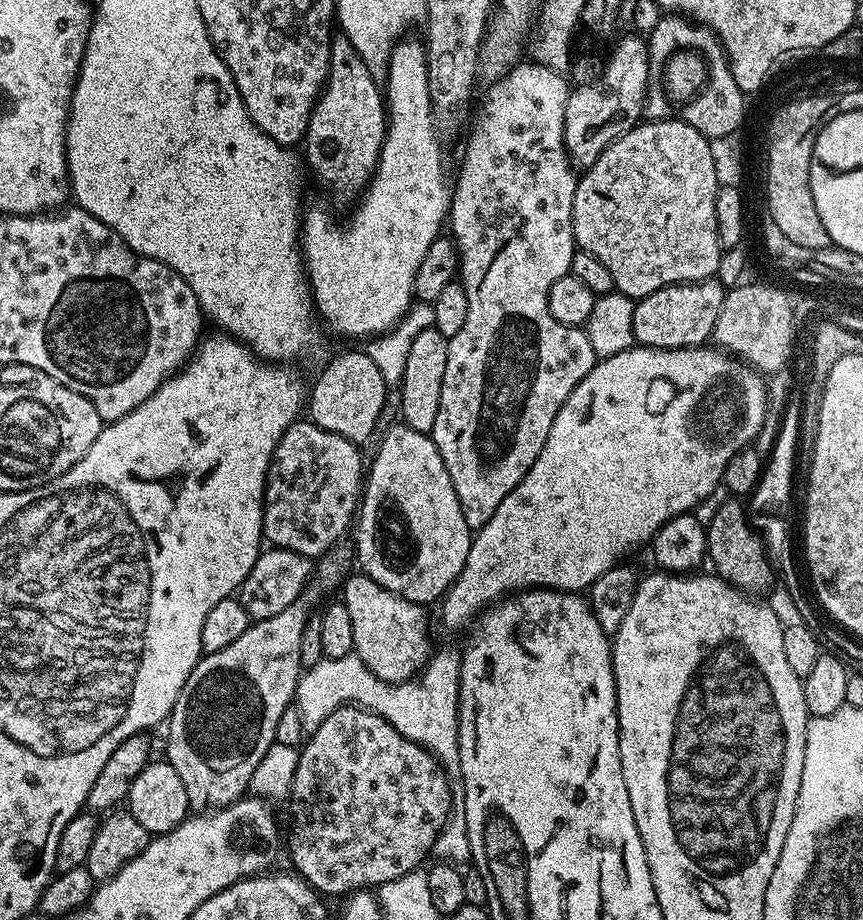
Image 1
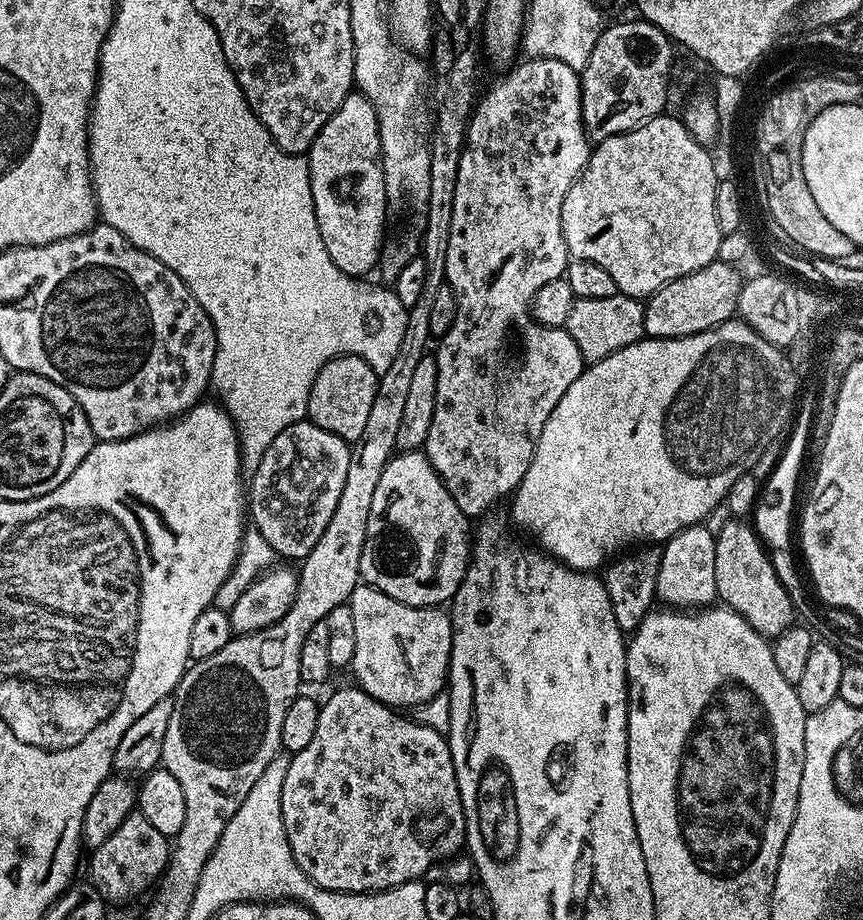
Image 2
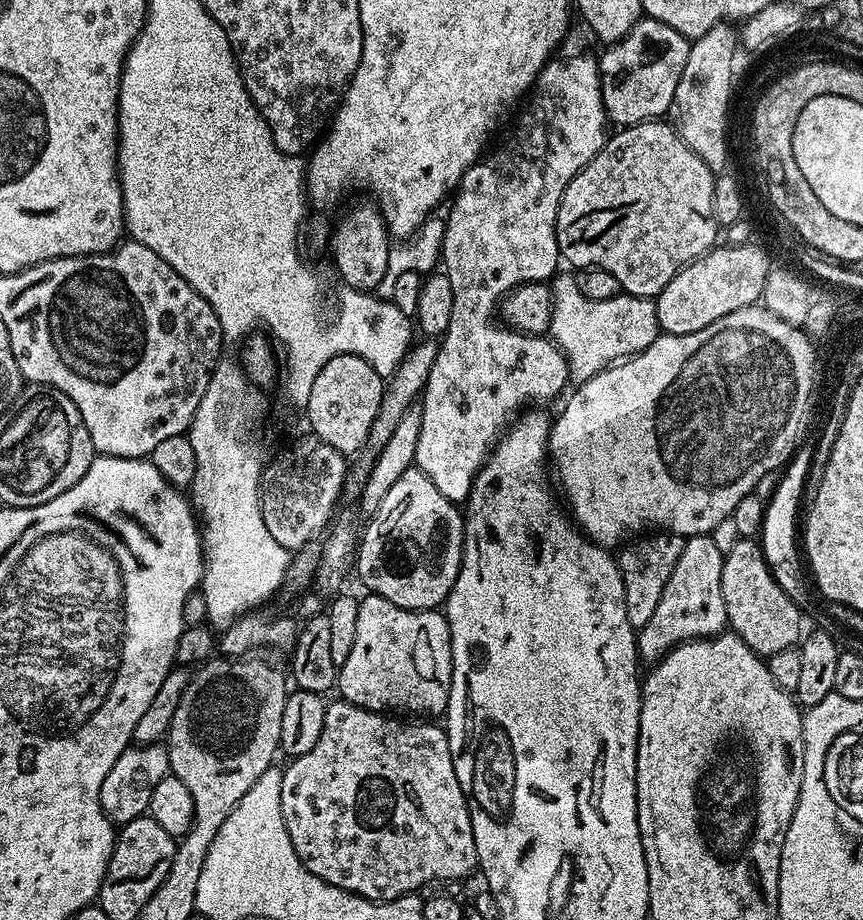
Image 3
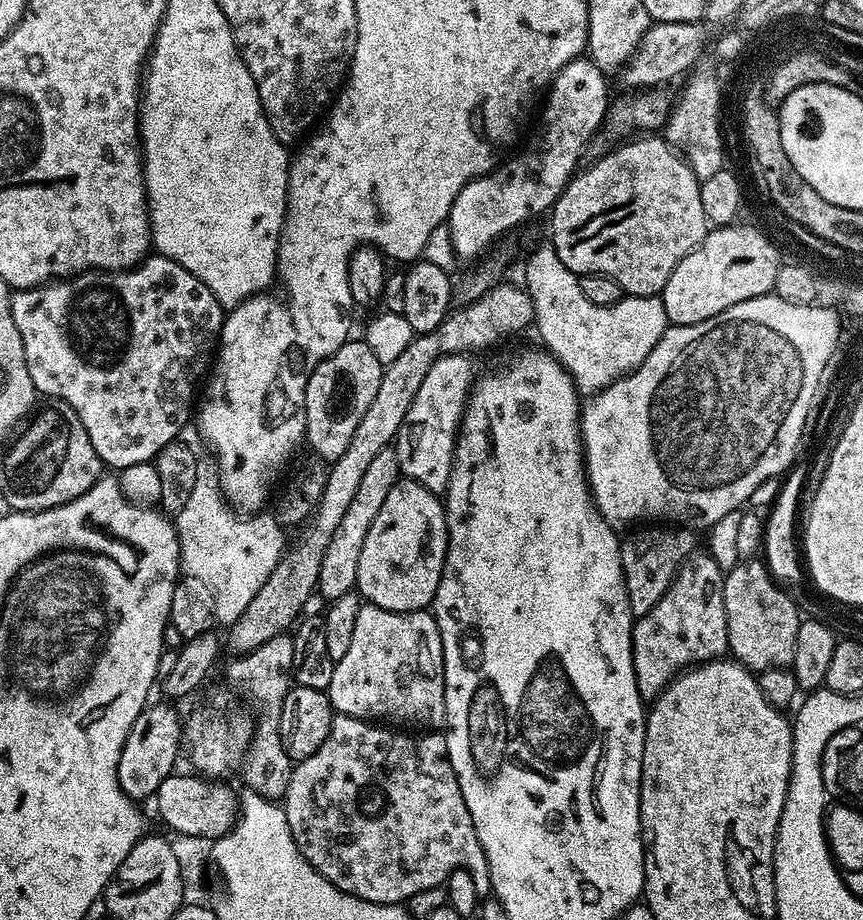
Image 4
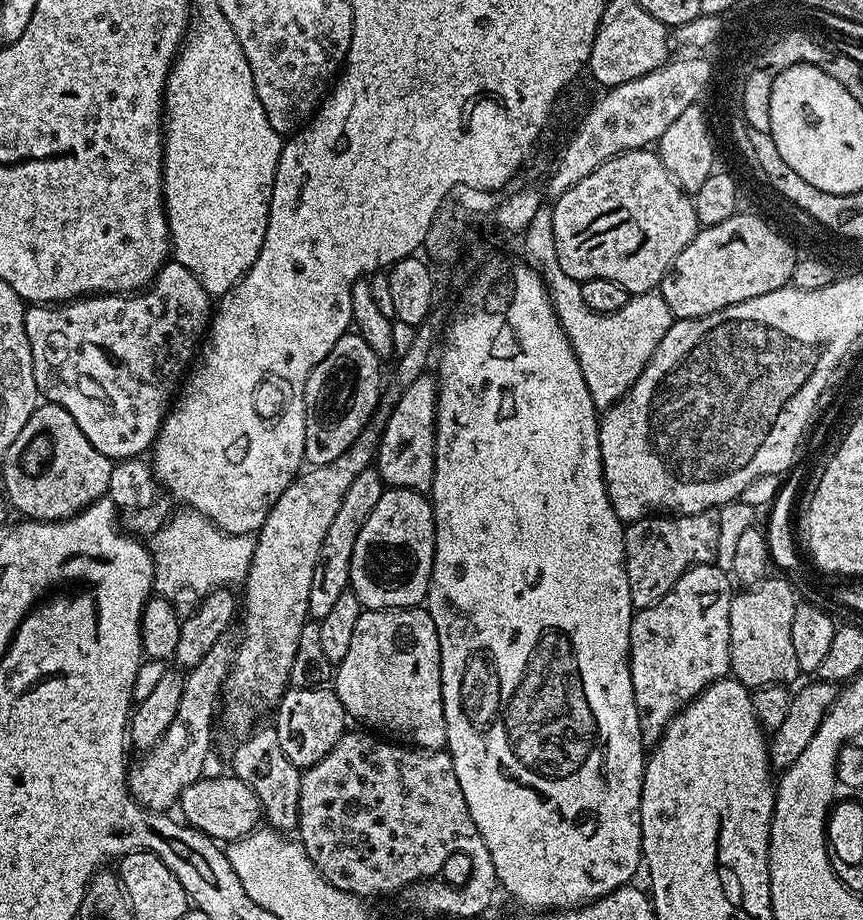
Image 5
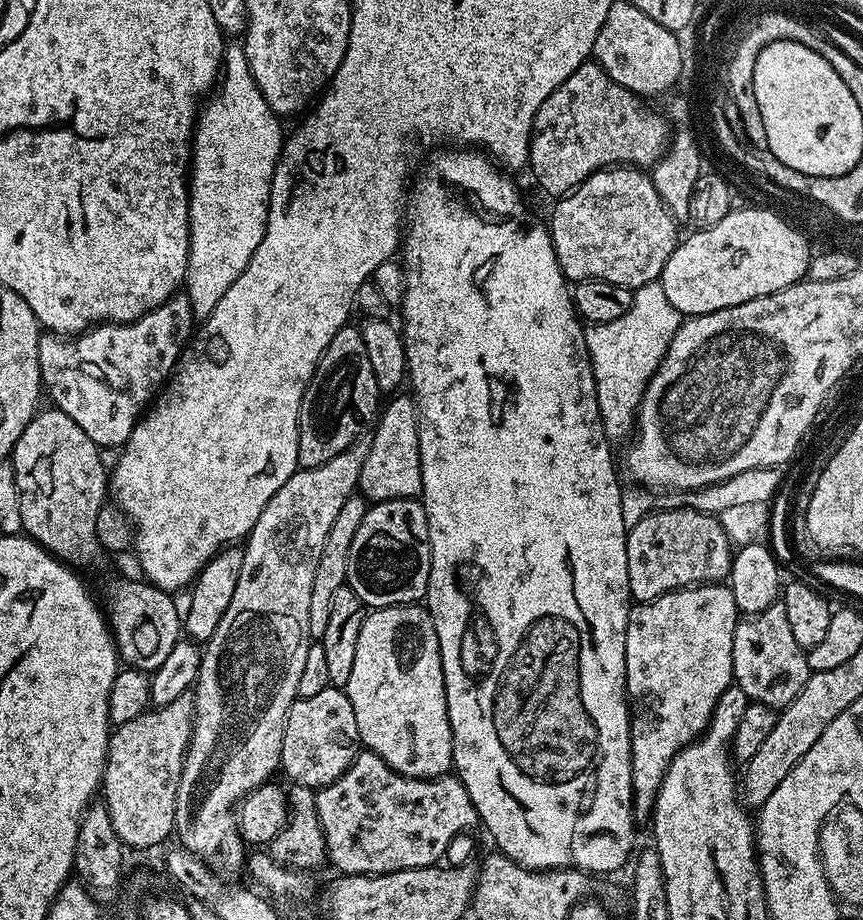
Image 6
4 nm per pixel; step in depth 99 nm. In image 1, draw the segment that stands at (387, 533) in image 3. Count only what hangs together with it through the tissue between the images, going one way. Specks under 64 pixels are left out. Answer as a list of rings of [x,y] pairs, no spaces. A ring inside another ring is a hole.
[[[396,422],[381,438],[376,457],[372,460],[372,469],[370,466],[366,472],[354,536],[355,532],[354,556],[358,564],[360,560],[364,567],[361,568],[363,575],[374,578],[374,582],[386,586],[386,590],[415,604],[435,605],[451,588],[458,574],[462,574],[474,532],[462,514],[458,494],[454,494],[454,482],[450,482],[450,474],[446,470],[446,462],[442,462],[442,454],[438,454],[438,446],[434,446],[429,433]]]

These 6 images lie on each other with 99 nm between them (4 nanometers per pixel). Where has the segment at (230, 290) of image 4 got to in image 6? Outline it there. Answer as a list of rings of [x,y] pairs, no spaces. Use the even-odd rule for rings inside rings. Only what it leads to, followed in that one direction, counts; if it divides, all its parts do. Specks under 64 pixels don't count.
[[[236,42],[229,43],[224,49],[222,75],[218,81],[218,87],[207,97],[206,103],[199,109],[194,135],[191,139],[192,154],[190,157],[190,183],[188,186],[190,254],[188,255],[186,295],[188,301],[192,303],[192,315],[197,321],[203,322],[208,319],[208,315],[214,310],[214,306],[218,306],[218,302],[222,299],[222,294],[226,294],[226,290],[230,290],[230,286],[234,286],[238,274],[242,274],[242,270],[246,270],[246,266],[250,266],[250,258],[254,258],[254,250],[258,250],[258,242],[262,242],[262,238],[266,234],[272,179],[274,178],[276,163],[280,161],[280,148],[286,139],[285,133],[280,133],[280,124],[282,124],[281,117],[270,110],[270,106],[266,102],[262,90],[258,90],[258,82],[254,82],[254,74],[250,74],[250,66],[248,65],[248,59],[243,47]]]

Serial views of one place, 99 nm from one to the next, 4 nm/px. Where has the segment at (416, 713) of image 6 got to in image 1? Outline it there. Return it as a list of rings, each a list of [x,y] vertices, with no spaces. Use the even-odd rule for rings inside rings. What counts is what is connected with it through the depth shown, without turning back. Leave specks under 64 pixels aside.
[[[363,574],[349,575],[343,581],[342,603],[354,622],[354,654],[387,684],[411,680],[428,663],[434,648],[428,645],[428,616],[425,605],[415,604],[374,582]]]

